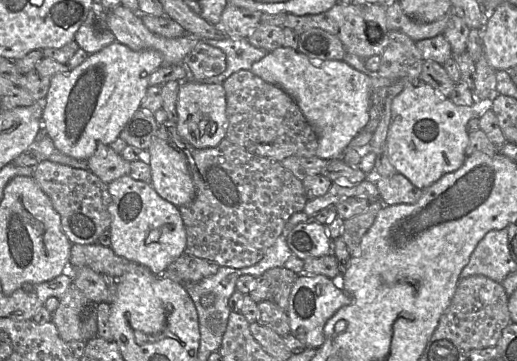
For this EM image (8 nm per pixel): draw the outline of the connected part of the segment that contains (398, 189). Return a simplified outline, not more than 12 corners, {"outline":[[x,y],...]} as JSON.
{"outline":[[367,175],[386,205],[413,204],[425,189],[405,176]]}

